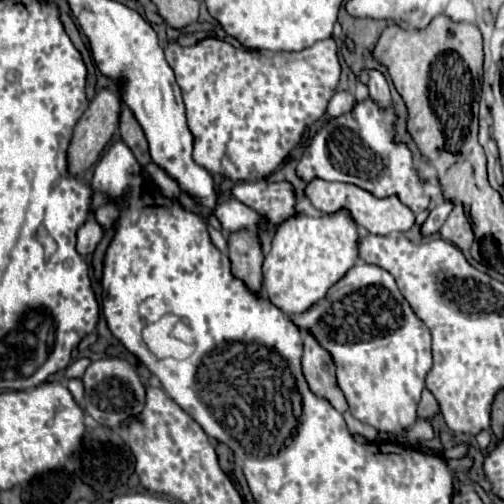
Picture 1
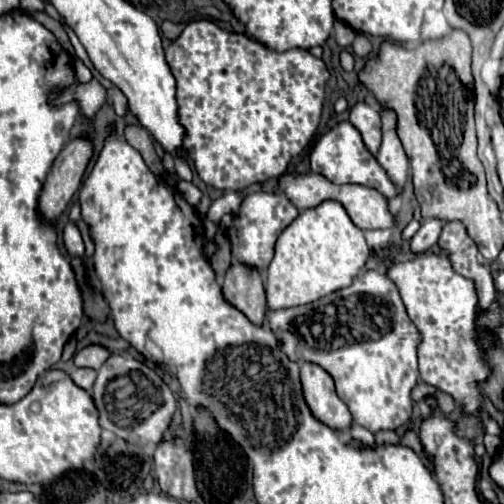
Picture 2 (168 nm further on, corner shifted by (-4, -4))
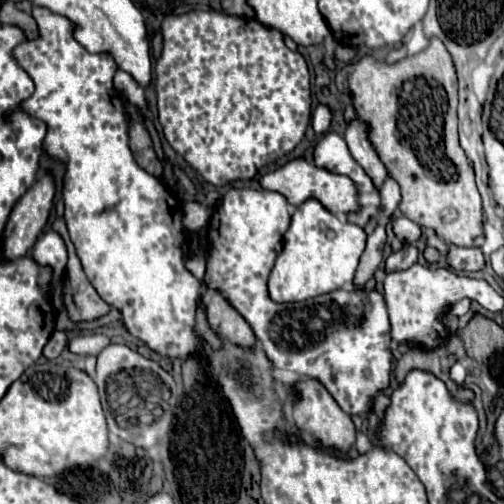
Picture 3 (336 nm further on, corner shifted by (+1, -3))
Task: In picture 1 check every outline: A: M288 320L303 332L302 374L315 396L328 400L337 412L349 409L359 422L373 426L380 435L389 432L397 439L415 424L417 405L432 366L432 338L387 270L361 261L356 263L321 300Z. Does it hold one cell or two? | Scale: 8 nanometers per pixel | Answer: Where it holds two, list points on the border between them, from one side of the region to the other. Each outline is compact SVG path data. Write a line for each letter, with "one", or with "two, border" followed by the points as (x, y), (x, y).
A: two, border (303, 333), (309, 333), (330, 355), (334, 364), (336, 384), (344, 395), (348, 408)

